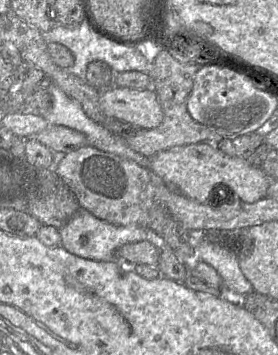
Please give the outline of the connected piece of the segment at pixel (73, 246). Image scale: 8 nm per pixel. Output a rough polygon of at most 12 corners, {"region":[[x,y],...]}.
{"region":[[79,209],[61,228],[61,246],[94,261],[153,238]]}

